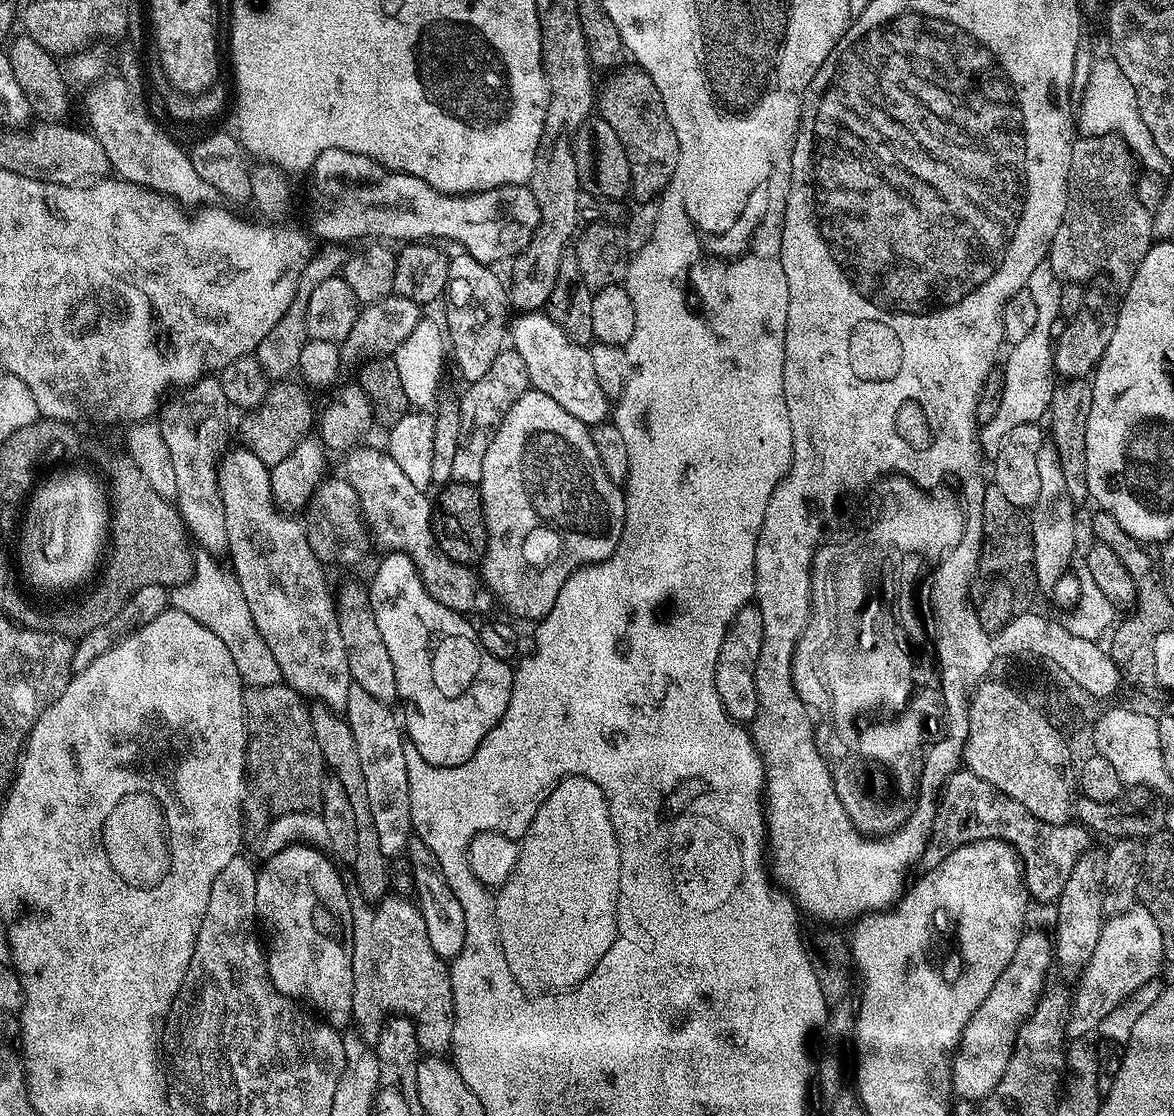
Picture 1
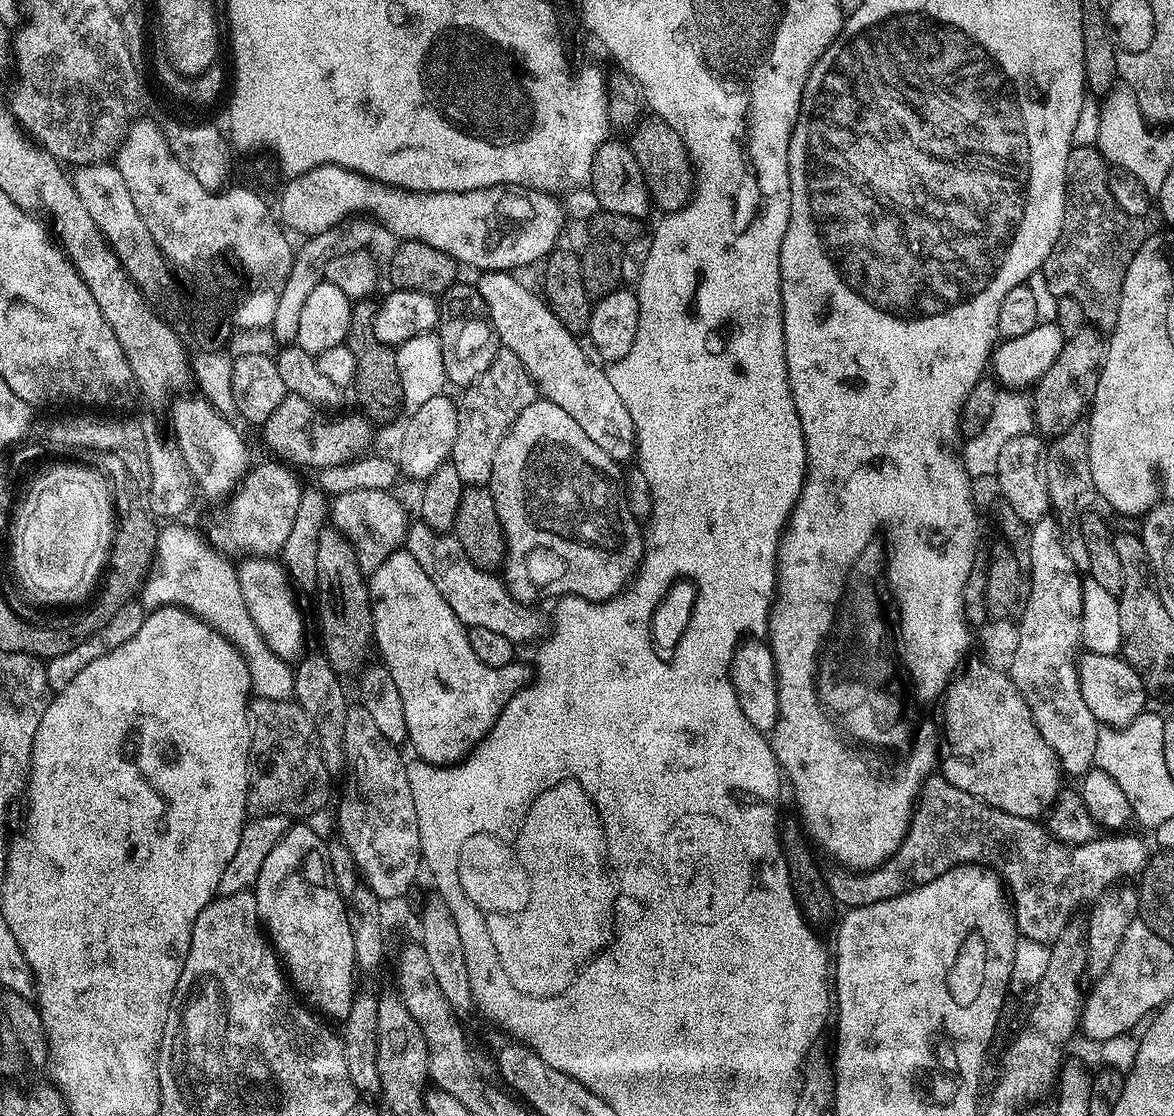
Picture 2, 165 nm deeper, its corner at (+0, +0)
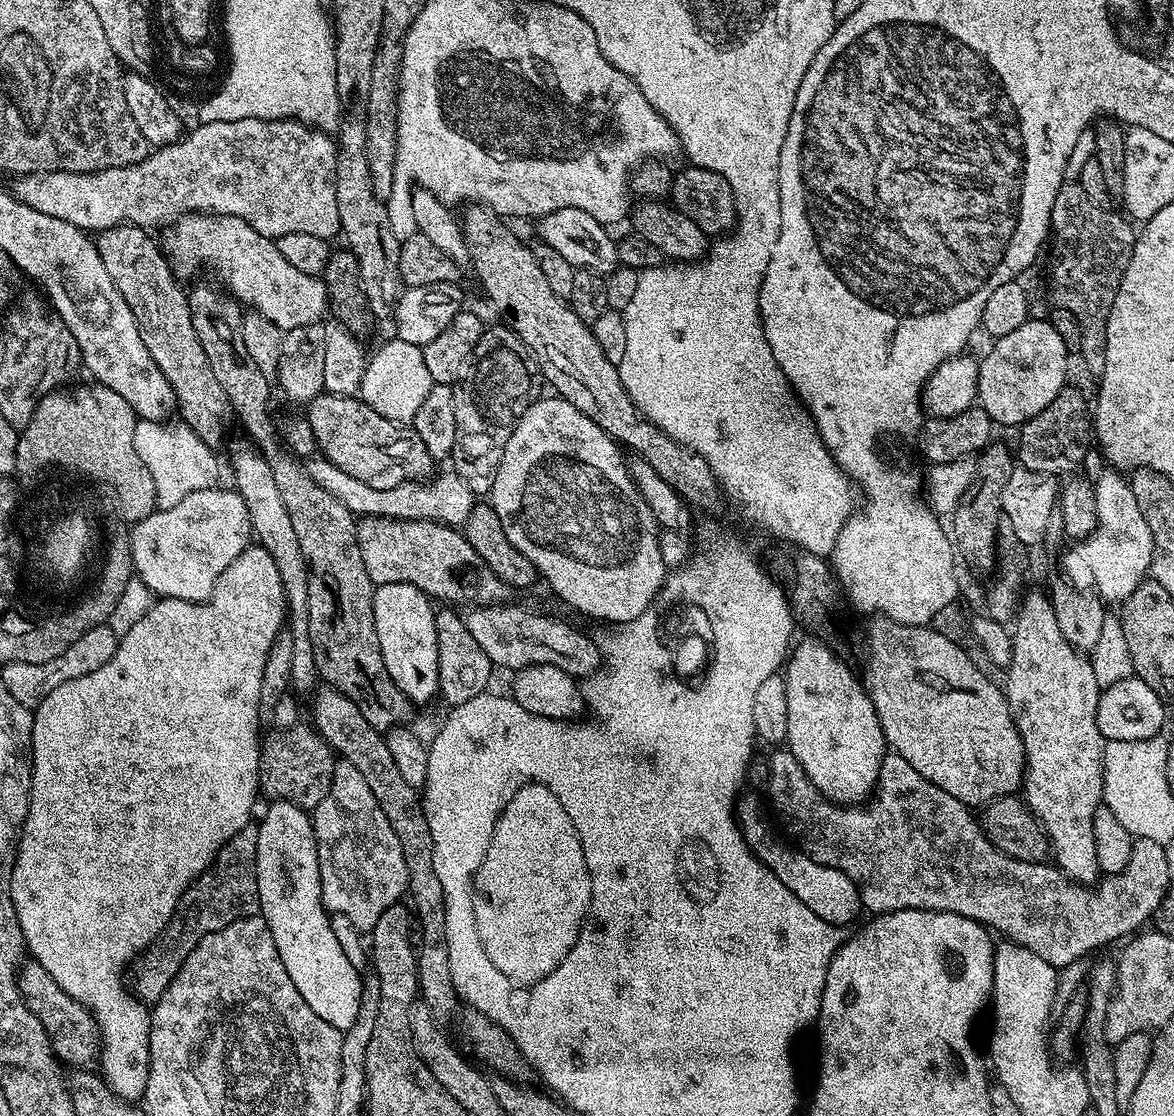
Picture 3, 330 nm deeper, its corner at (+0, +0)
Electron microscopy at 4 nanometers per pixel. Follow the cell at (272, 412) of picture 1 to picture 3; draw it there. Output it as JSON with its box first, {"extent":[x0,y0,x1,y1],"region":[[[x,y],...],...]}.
{"extent":[306,391,434,490],"region":[[[323,391],[307,401],[306,408],[319,455],[338,466],[338,470],[346,470],[350,478],[358,478],[358,482],[366,482],[374,490],[390,490],[390,486],[405,480],[423,481],[433,475],[434,461],[415,428],[391,424],[365,400]]]}

